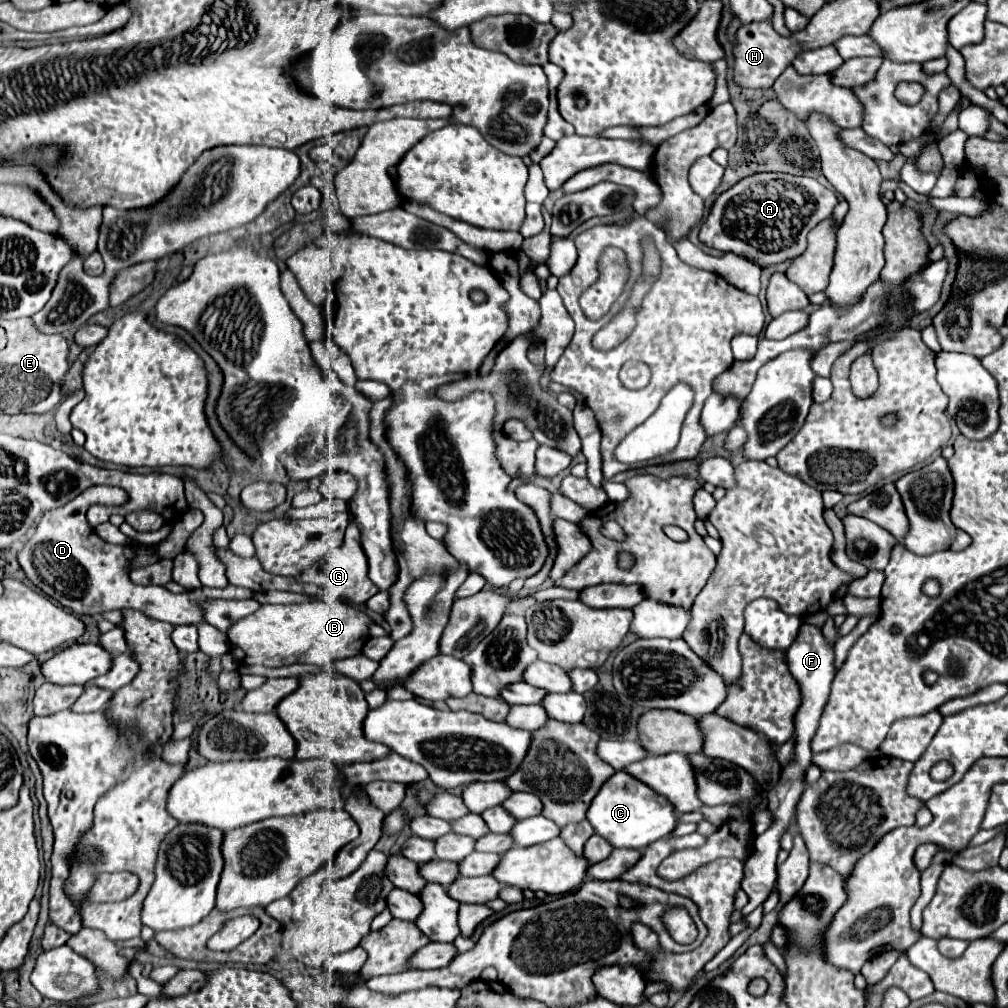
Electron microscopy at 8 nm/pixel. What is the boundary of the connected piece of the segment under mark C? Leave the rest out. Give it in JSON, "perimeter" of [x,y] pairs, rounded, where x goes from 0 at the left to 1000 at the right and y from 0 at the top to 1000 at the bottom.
{"perimeter":[[[609,767],[597,781],[595,787],[587,793],[581,813],[587,818],[589,826],[599,830],[611,842],[639,842],[647,834],[653,834],[671,820],[671,807],[667,799],[643,783],[639,777],[629,775],[621,767]]]}

